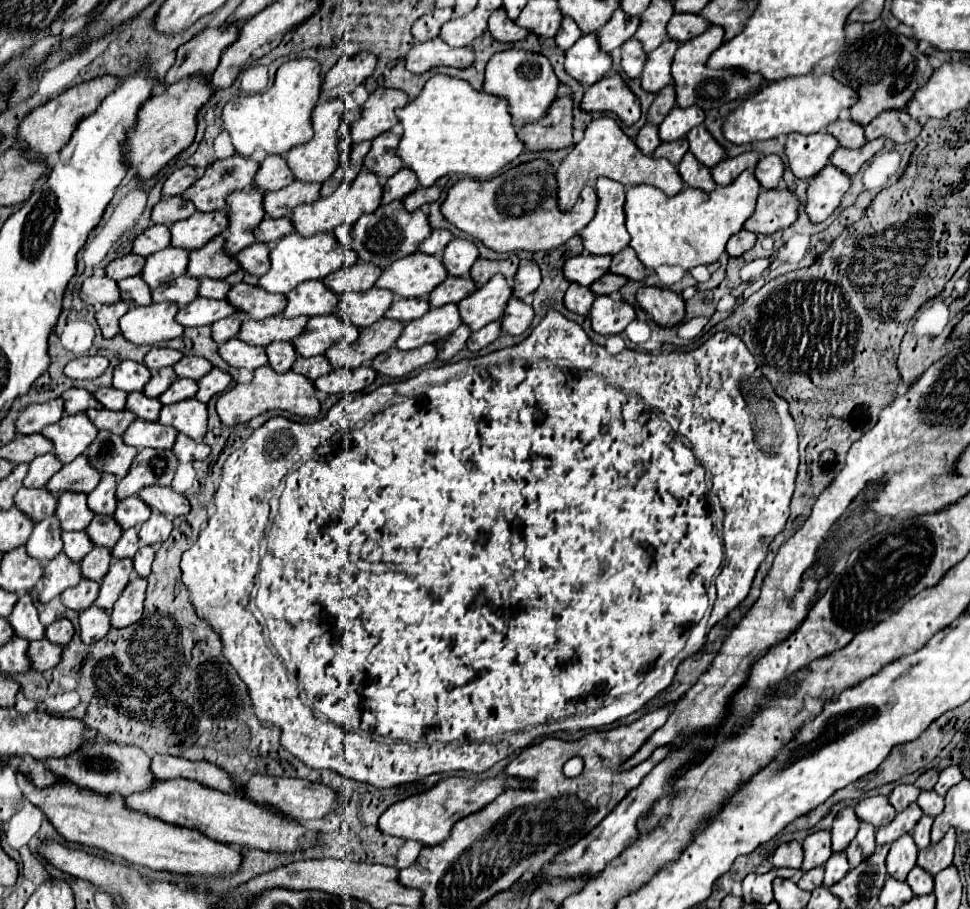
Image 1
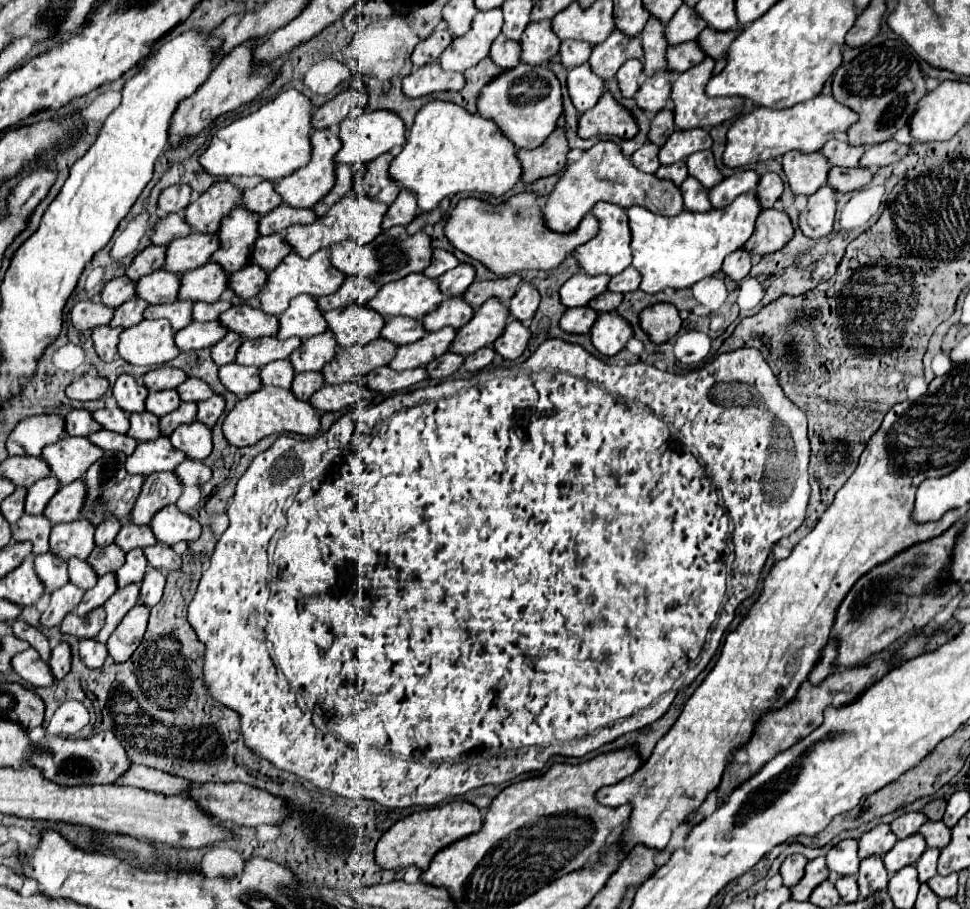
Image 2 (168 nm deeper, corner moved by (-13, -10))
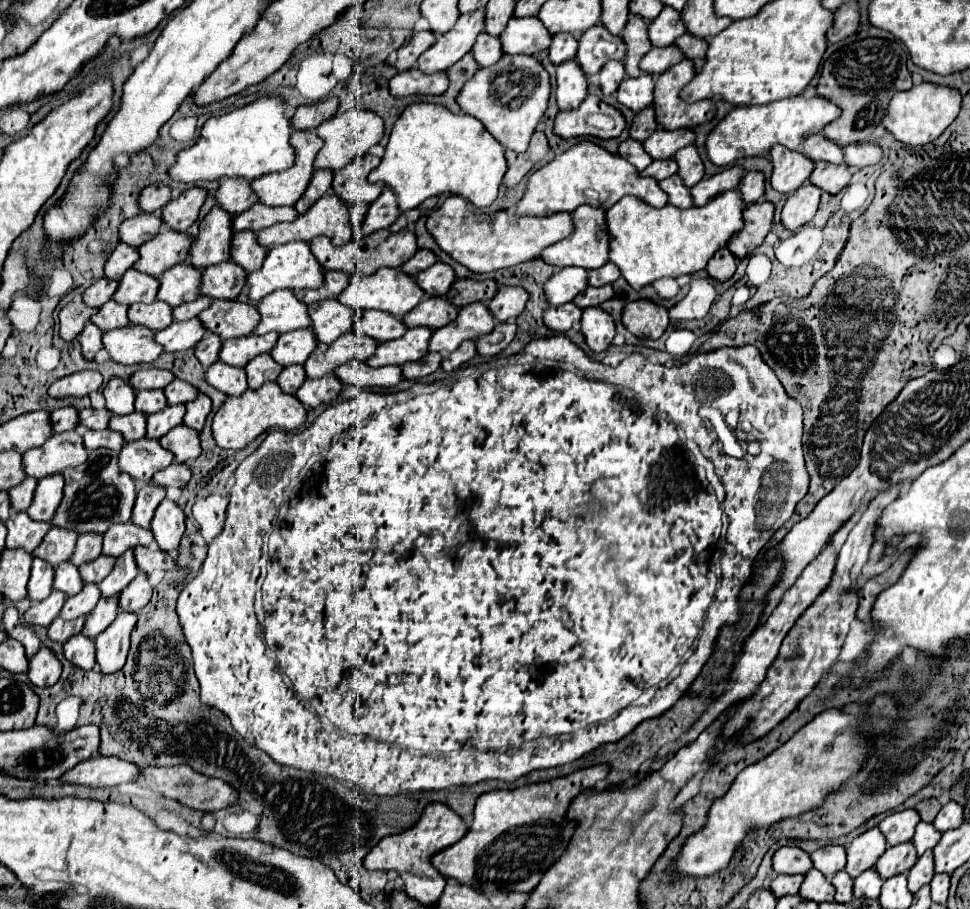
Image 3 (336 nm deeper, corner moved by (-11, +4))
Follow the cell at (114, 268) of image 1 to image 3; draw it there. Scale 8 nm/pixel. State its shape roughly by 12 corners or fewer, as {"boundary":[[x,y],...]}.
{"boundary":[[99,278],[83,292],[83,302],[101,308],[119,282]]}

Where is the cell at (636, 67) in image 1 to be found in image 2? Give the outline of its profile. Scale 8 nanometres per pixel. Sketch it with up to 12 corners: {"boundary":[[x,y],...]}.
{"boundary":[[629,60],[615,80],[623,98],[633,98],[639,86],[641,62]]}

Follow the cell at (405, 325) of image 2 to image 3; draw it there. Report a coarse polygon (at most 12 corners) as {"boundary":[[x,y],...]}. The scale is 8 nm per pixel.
{"boundary":[[367,310],[355,320],[359,336],[377,342],[403,336],[407,326],[387,312]]}

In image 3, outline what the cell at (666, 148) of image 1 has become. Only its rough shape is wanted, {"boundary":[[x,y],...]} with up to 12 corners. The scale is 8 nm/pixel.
{"boundary":[[653,160],[641,176],[665,180],[677,172],[675,160]]}

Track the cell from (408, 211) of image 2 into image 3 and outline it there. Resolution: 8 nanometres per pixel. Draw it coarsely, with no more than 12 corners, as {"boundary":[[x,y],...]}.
{"boundary":[[395,192],[383,194],[369,206],[357,230],[363,238],[389,228],[399,218]]}

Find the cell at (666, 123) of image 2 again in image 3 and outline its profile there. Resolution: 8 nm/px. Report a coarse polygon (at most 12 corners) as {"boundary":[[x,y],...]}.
{"boundary":[[641,110],[631,126],[633,140],[647,140],[657,130],[655,110]]}

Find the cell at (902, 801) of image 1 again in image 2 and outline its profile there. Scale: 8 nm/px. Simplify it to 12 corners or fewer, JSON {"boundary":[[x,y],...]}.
{"boundary":[[909,812],[891,822],[897,840],[919,832],[923,812]]}

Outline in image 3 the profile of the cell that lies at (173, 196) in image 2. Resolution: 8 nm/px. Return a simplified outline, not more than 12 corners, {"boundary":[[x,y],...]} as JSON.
{"boundary":[[165,184],[143,188],[139,204],[143,212],[159,212],[171,200]]}

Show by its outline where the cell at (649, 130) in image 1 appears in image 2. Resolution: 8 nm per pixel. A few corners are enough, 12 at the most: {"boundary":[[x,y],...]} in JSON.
{"boundary":[[651,142],[631,156],[633,166],[655,174],[659,146]]}

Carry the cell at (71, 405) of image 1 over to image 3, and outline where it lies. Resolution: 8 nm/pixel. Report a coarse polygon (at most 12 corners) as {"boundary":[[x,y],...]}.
{"boundary":[[73,406],[53,410],[53,432],[79,426],[79,410]]}

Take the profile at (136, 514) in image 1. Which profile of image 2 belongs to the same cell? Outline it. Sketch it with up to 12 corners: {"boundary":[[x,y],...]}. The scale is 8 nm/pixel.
{"boundary":[[121,526],[115,544],[123,552],[153,546],[149,526]]}

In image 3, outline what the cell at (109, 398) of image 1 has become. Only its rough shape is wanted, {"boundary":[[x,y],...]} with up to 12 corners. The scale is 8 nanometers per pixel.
{"boundary":[[85,408],[79,412],[85,428],[103,430],[111,412]]}

